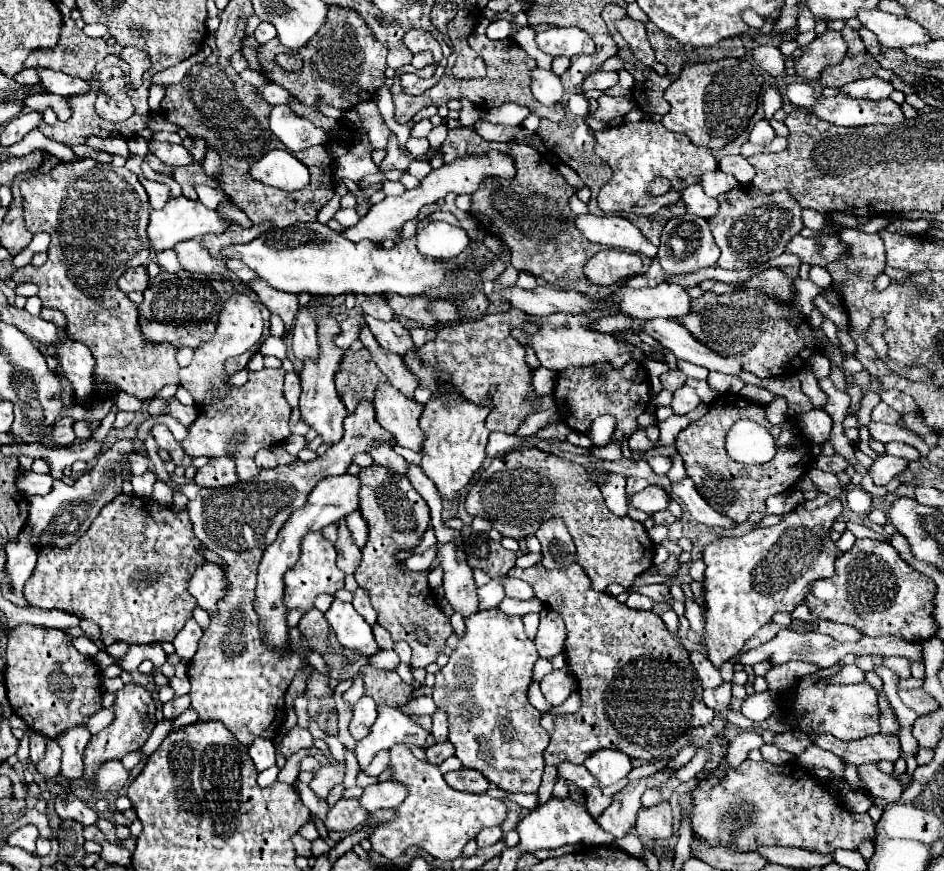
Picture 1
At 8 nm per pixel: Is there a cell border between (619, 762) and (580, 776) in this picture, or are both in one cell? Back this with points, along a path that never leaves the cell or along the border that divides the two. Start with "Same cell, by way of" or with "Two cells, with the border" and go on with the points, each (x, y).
Two cells, with the border (583, 766), (585, 766), (589, 770), (589, 773), (591, 773), (591, 775), (598, 781), (598, 786)

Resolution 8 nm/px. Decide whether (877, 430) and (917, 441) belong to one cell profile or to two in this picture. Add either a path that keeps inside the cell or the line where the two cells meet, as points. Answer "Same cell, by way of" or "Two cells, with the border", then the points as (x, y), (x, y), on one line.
Same cell, by way of (896, 434)

